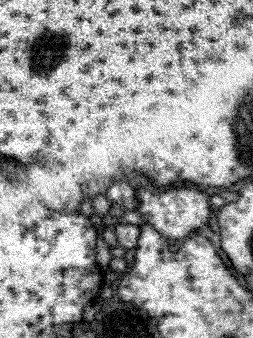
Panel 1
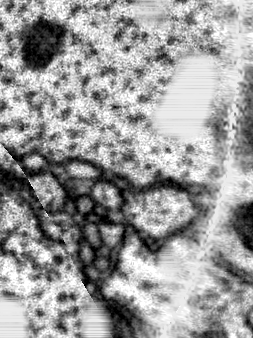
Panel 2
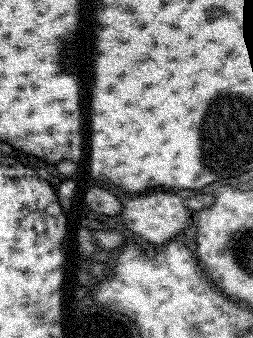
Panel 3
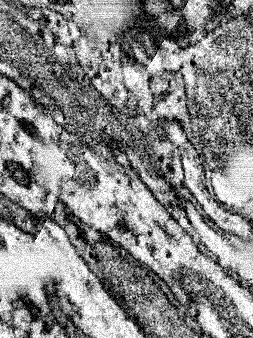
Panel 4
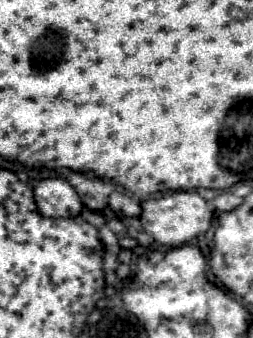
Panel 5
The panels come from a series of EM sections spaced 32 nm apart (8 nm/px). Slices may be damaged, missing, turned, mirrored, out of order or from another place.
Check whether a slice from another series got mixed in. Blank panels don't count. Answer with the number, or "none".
4

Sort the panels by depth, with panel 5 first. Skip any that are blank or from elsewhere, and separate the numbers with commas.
5, 3, 2, 1

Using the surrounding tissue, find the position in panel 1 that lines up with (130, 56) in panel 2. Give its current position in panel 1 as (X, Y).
(134, 65)

